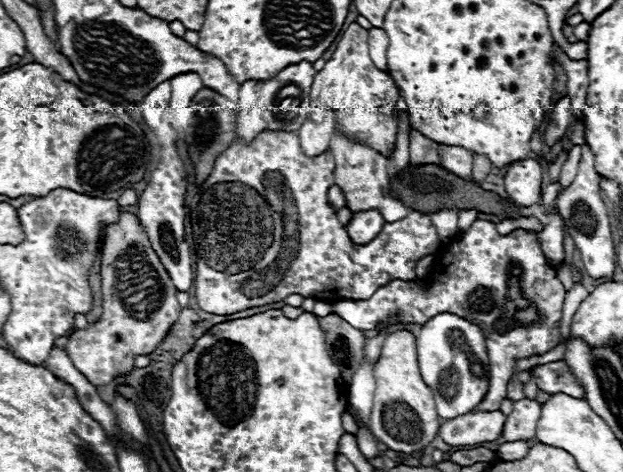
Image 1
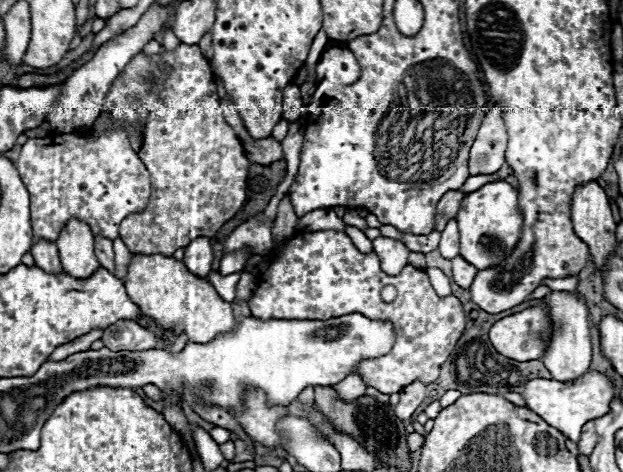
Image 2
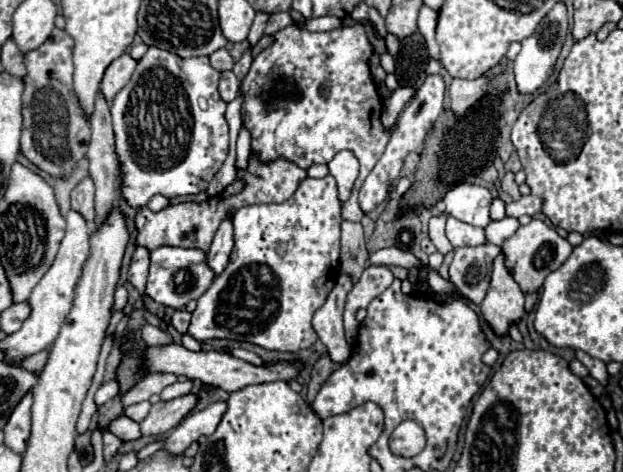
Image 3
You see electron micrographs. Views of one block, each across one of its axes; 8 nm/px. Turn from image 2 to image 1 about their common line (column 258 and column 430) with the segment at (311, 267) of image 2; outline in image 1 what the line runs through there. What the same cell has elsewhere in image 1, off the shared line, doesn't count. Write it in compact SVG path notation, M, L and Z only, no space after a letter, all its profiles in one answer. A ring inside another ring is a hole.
M476 220L476 222L474 222L466 232L458 234L450 244L446 244L446 246L440 250L440 256L436 258L434 270L432 270L432 274L428 276L428 288L426 288L426 290L422 290L418 284L412 284L412 282L394 280L394 282L386 284L384 288L376 290L376 294L374 294L372 298L368 298L368 300L356 300L356 302L354 302L354 300L338 300L338 302L334 304L334 312L340 314L346 322L350 322L354 328L360 328L360 330L374 330L376 326L414 324L414 322L416 322L416 324L426 324L432 316L442 314L442 312L456 314L456 316L460 316L460 318L464 318L464 320L468 320L468 322L480 326L480 328L484 330L484 336L486 336L486 348L488 348L488 360L490 360L490 386L488 386L488 392L486 392L484 400L474 408L474 412L476 412L476 410L478 410L478 412L494 412L494 410L500 408L500 402L506 398L506 388L508 388L508 382L510 382L510 378L512 378L512 374L514 374L512 364L518 362L518 360L522 360L522 358L540 356L540 354L552 350L554 346L558 346L558 344L564 340L564 338L560 336L560 328L558 328L560 318L562 318L562 304L564 304L564 288L562 288L562 282L556 278L556 270L554 270L554 266L552 266L552 264L548 262L548 258L542 254L542 250L540 250L540 242L538 242L538 236L536 236L534 232L528 232L528 230L514 230L514 232L510 232L510 234L506 234L506 236L500 236L498 230L496 230L496 224L494 224L494 222L488 222L488 220Z

